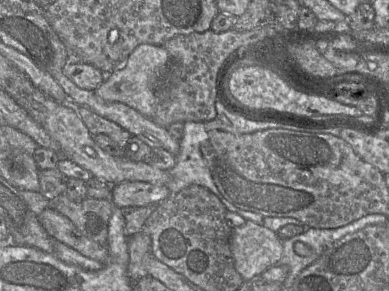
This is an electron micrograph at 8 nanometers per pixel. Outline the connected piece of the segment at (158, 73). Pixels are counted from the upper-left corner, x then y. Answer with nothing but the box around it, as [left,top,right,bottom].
[94,44,170,118]

